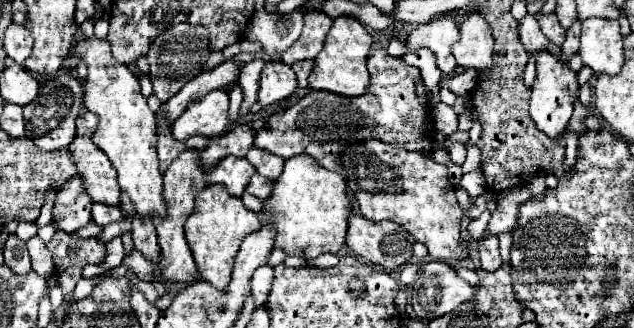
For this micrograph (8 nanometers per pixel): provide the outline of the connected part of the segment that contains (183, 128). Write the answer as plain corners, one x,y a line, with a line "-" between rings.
224,88
212,90
200,98
200,102
192,102
172,124
172,134
176,140
184,142
188,136
208,136
216,138
226,132
230,126
228,118
230,96

